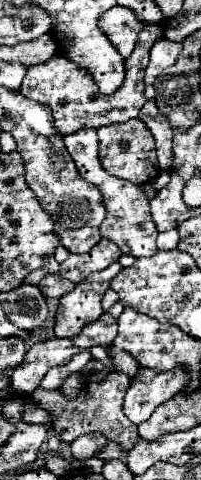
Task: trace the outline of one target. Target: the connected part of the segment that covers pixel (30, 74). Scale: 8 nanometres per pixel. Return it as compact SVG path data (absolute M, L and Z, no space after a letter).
M145 27L139 37L137 37L137 45L133 49L133 53L125 59L125 81L123 85L109 97L103 97L99 93L99 87L91 81L89 71L85 71L83 67L75 65L73 61L69 61L65 55L55 55L51 57L47 63L41 65L33 65L27 69L23 83L19 87L19 91L23 91L25 97L47 105L53 113L53 125L57 129L57 133L61 135L71 135L77 133L83 127L105 127L105 125L113 125L113 123L125 123L133 117L139 115L141 107L145 105L145 83L143 83L143 73L145 67L149 63L149 47L163 37L163 29L161 27Z

